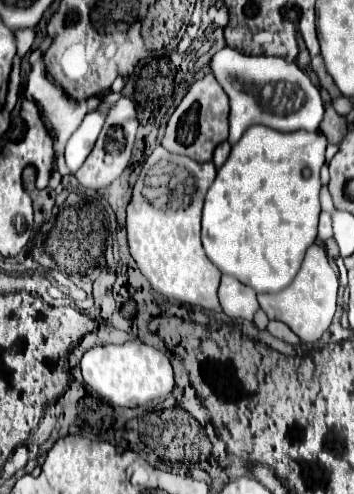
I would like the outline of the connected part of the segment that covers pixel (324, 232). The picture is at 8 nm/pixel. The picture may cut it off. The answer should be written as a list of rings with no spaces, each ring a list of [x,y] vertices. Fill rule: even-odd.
[[[322,211],[320,213],[320,225],[318,225],[318,237],[322,241],[330,239],[332,237],[332,215],[328,211]]]

